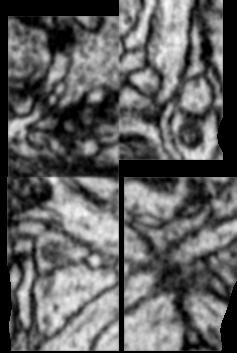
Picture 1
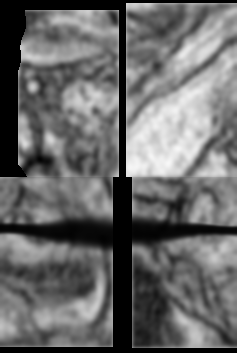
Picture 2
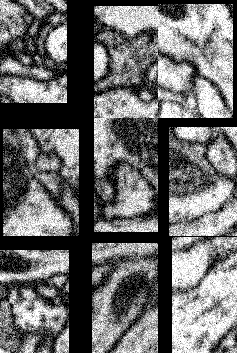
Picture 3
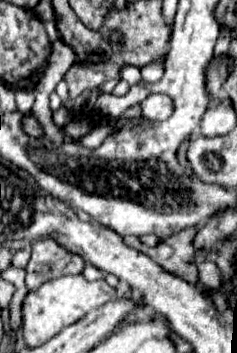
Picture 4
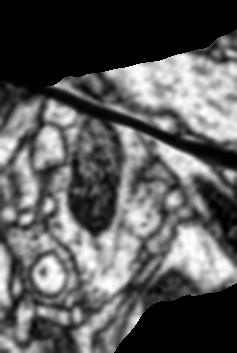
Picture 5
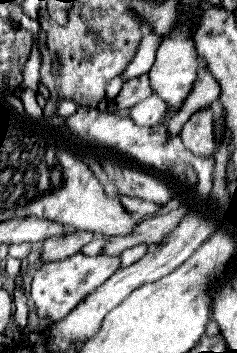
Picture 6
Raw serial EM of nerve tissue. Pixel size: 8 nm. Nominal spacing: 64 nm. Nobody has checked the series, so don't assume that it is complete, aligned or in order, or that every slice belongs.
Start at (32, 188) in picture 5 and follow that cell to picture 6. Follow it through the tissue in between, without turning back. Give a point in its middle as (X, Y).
(135, 91)

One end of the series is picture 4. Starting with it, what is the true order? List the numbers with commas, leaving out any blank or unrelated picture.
4, 1, 6, 2, 3, 5

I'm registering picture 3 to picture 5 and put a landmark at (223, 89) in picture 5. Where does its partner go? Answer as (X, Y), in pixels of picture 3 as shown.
(189, 335)

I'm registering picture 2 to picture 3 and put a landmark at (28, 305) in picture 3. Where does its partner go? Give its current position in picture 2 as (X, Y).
(79, 88)

